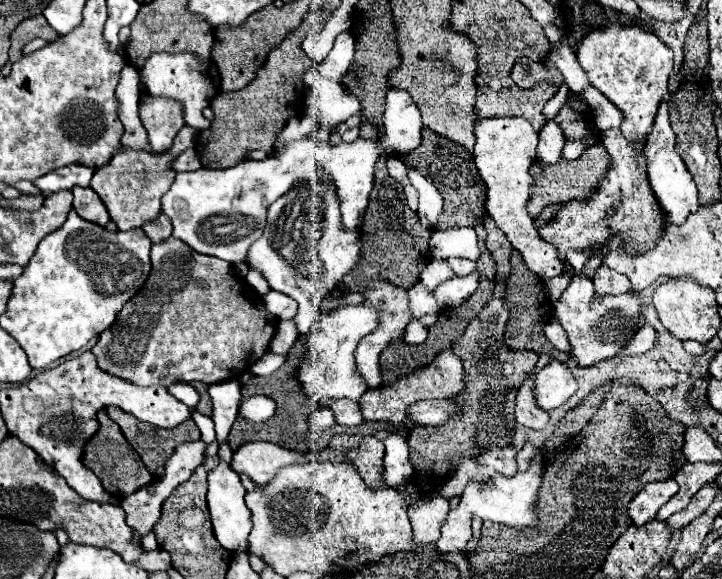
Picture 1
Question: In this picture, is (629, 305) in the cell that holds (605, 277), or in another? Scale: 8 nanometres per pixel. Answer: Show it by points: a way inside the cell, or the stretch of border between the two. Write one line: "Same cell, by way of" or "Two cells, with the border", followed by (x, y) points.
Two cells, with the border (592, 279), (592, 282), (594, 282), (597, 295), (600, 296), (621, 296), (632, 291)

